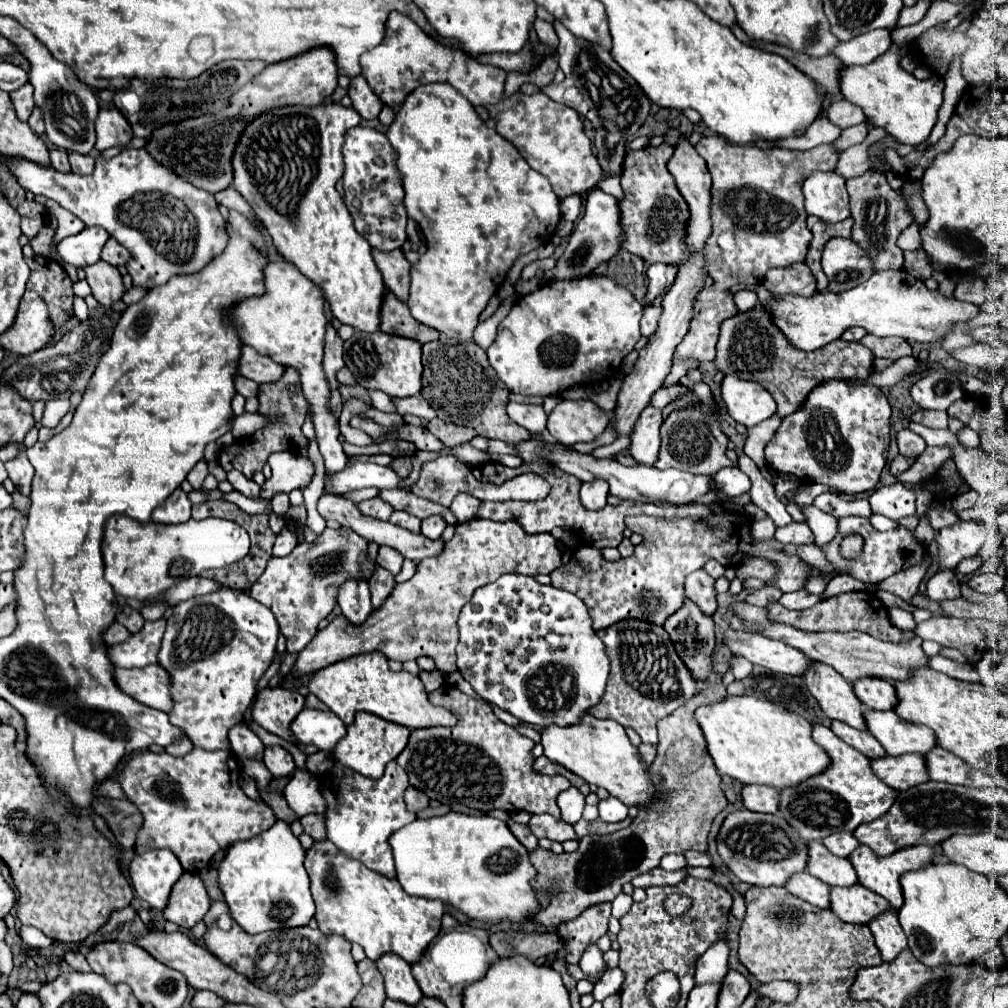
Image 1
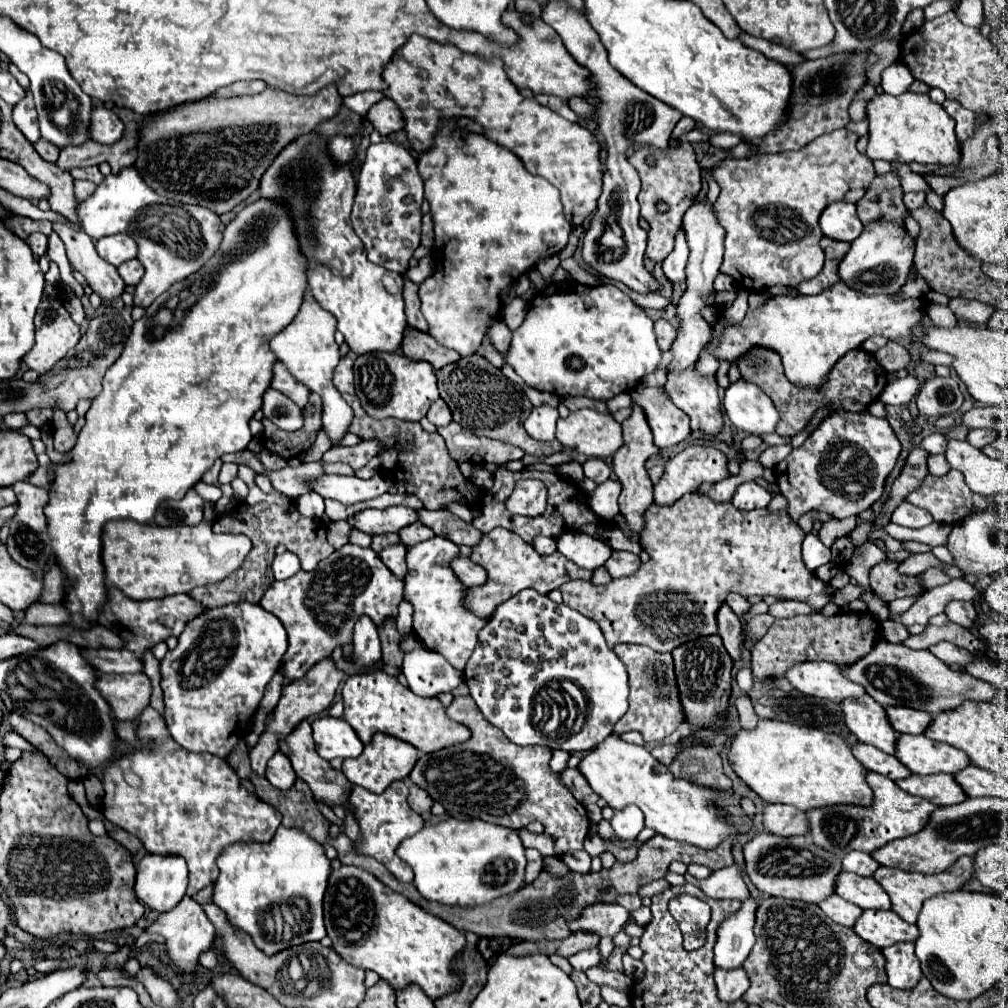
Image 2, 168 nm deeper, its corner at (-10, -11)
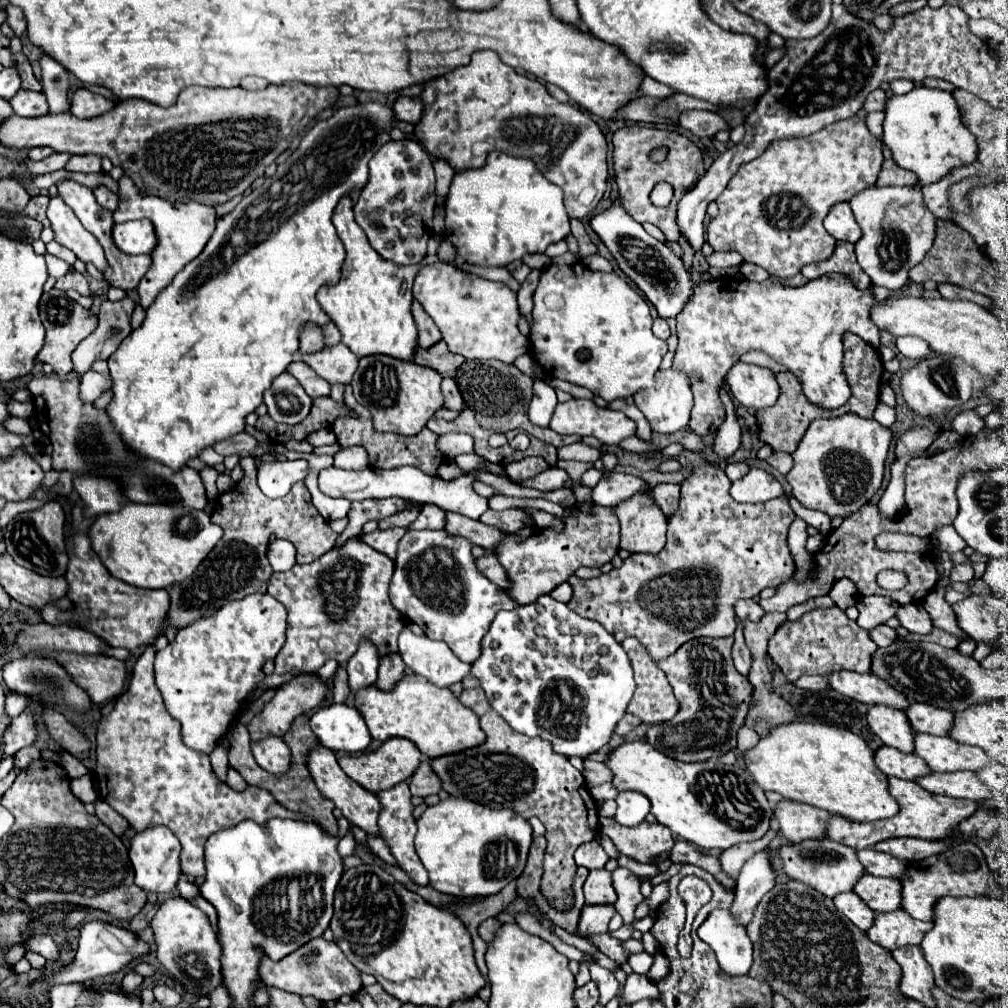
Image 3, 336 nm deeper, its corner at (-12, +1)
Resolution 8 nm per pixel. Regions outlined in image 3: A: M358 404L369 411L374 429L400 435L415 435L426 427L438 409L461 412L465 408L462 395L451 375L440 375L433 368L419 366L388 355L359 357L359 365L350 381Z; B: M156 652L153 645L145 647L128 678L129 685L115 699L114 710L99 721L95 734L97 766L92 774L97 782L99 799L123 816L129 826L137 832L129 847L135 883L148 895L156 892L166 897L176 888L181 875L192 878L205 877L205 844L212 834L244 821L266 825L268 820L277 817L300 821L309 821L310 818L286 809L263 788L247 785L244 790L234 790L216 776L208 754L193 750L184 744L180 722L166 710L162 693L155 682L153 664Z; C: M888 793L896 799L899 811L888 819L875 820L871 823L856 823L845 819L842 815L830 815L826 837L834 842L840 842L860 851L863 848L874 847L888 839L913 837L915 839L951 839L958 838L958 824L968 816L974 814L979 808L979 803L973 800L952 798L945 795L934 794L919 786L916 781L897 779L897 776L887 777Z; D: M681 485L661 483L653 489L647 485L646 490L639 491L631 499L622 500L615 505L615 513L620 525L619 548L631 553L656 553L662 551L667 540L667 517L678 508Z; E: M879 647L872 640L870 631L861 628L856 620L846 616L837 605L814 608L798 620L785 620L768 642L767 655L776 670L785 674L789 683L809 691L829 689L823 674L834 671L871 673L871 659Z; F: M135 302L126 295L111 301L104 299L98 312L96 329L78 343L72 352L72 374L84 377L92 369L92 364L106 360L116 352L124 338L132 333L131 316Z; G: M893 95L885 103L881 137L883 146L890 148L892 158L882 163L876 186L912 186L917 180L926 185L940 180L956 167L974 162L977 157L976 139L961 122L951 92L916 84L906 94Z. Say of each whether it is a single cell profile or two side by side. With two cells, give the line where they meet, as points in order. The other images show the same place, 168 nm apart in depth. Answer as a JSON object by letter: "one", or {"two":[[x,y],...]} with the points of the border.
{"A":{"two":[[444,377],[440,382],[443,407]]},"B":{"two":[[137,833],[154,825],[165,825],[181,845],[179,859],[183,874]]},"C":"one","D":{"two":[[652,489],[653,500],[667,516]]},"E":{"two":[[822,675],[802,674],[794,683]]},"F":"one","G":{"two":[[892,157],[897,165],[913,171],[917,179]]}}

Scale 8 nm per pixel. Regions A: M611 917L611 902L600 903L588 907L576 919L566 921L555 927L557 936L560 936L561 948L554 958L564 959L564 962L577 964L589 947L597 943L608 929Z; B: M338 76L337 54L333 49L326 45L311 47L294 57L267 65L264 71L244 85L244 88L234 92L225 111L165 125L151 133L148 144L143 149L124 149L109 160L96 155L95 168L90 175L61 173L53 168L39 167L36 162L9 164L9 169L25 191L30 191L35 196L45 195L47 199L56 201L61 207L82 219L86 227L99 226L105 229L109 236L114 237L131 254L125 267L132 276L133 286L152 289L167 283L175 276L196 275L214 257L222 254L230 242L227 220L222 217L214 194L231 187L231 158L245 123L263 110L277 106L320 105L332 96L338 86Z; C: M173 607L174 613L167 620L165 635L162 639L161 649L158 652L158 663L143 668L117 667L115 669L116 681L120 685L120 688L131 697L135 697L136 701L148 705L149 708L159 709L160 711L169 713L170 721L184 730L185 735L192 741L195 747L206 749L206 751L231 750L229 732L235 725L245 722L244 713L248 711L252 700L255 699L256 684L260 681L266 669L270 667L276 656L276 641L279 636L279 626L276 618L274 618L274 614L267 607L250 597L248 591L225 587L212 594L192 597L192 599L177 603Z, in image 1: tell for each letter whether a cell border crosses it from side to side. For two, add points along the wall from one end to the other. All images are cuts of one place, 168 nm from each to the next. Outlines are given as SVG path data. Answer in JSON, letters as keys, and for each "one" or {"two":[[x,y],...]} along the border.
{"A":"one","B":{"two":[[144,148],[155,160],[172,168],[199,188],[206,189],[213,194]]},"C":{"two":[[157,663],[167,671],[172,681],[170,693],[173,702],[169,712]]}}

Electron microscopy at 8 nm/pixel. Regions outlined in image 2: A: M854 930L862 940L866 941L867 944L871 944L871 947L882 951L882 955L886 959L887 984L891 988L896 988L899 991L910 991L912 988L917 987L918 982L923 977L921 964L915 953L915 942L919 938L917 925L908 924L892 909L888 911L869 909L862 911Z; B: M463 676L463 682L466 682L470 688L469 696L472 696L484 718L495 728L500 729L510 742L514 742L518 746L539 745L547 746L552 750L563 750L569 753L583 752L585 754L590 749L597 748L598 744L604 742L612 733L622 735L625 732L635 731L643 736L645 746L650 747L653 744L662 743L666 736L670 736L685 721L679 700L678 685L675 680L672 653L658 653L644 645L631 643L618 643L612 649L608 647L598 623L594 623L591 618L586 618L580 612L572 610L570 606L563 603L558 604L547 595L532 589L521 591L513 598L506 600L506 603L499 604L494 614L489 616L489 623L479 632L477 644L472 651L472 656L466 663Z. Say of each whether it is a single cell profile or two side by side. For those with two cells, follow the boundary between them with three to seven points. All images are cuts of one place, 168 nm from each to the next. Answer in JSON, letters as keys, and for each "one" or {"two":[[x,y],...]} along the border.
{"A":{"two":[[914,943],[893,943],[881,950]]},"B":{"two":[[614,649],[613,651],[624,664],[629,686],[627,710],[613,726],[614,732]]}}

